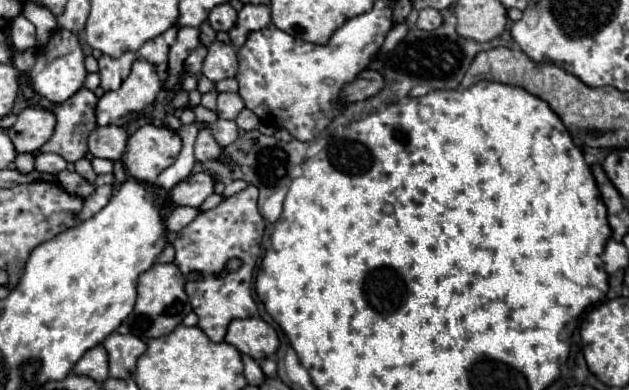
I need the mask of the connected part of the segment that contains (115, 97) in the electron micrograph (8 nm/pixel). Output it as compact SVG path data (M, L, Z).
M138 58L132 66L130 76L122 82L122 86L116 92L106 92L96 106L96 118L100 126L116 124L116 122L130 122L138 120L140 112L150 106L158 92L162 88L162 82L156 74L154 64Z

